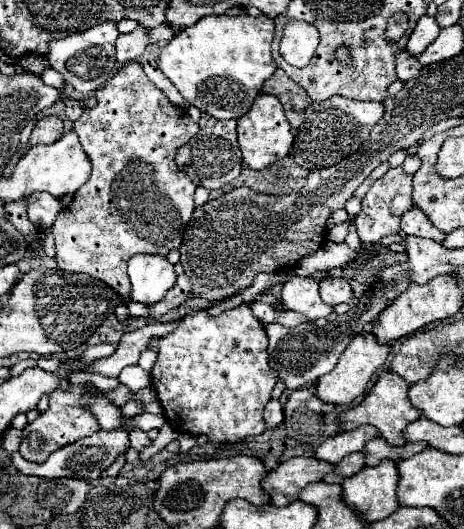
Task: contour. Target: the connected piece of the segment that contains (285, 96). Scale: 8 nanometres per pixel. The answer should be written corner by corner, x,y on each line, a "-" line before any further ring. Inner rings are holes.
276,70
262,86
264,94
272,94
276,96
286,112
286,118
290,122
292,128
298,128
298,118
304,118
306,108
312,104
312,100
308,98
308,94
304,92
304,88
296,82
292,82
284,70

